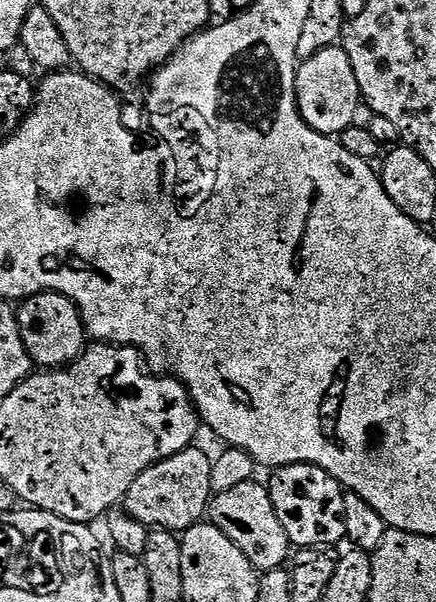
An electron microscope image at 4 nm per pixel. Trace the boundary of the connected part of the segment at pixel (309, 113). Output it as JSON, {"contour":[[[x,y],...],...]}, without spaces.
{"contour":[[[343,47],[322,48],[320,52],[298,65],[295,74],[295,105],[299,107],[300,118],[315,132],[332,138],[338,137],[340,132],[352,127],[353,110],[356,110],[360,103],[357,74],[353,74],[353,64],[349,62],[349,54],[345,54]]]}

